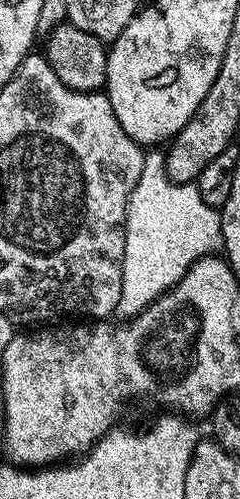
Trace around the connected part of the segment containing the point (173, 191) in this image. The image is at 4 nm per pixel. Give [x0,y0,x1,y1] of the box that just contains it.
[121,151,223,311]

